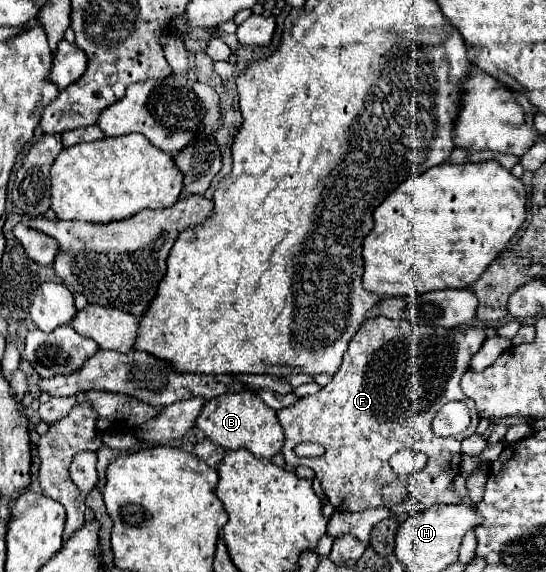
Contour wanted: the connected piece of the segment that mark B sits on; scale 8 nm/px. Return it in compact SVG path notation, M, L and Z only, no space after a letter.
M255 391L243 393L225 393L207 401L203 413L197 419L197 427L205 433L209 441L223 449L249 449L257 459L271 459L273 455L281 453L285 443L283 427L277 421L277 413L267 407Z

